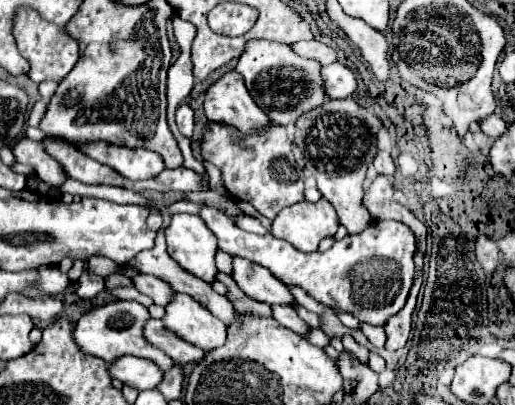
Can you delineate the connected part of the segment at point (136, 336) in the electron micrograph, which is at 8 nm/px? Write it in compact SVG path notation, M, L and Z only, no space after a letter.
M118 299L118 301L98 305L98 307L86 311L76 323L74 341L82 351L86 351L94 357L100 357L106 363L112 363L114 359L118 359L122 355L136 355L136 357L152 359L154 363L158 363L158 367L168 371L174 365L174 361L160 347L146 343L146 339L142 335L148 321L150 321L150 313L144 305L140 305L138 301L120 301Z

